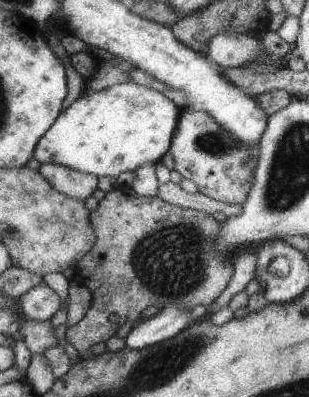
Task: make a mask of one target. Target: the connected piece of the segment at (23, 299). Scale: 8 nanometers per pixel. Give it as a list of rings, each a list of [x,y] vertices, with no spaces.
[[[40,283],[21,295],[19,304],[26,319],[32,321],[48,321],[63,307],[60,295],[45,283]]]

